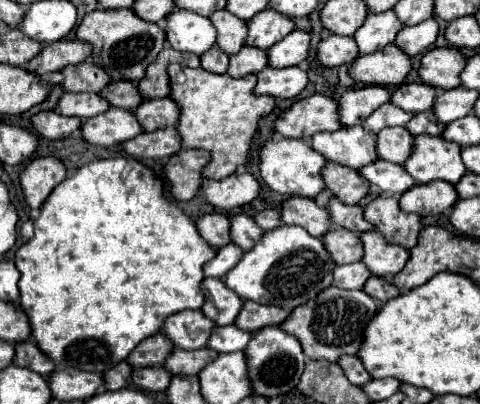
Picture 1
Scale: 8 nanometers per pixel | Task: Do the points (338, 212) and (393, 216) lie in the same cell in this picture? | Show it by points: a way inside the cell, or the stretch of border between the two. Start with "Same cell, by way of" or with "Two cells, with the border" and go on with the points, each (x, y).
Two cells, with the border (363, 208), (364, 220), (367, 220), (370, 224), (372, 224), (373, 229)

